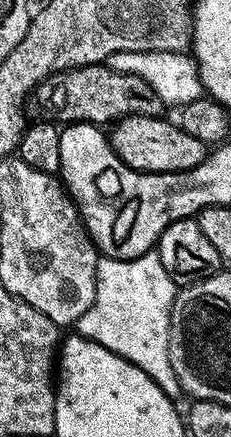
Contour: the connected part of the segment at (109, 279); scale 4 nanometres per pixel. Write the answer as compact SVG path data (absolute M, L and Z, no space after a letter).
M156 250L148 251L134 259L106 259L97 260L97 284L95 285L95 301L91 301L91 309L83 313L75 324L76 334L87 337L92 343L103 345L117 355L122 355L131 361L143 373L147 373L171 397L182 394L179 381L175 377L175 369L171 369L171 353L169 352L169 322L171 309L178 293L177 284L171 281L167 269L163 269L163 261L159 261Z

